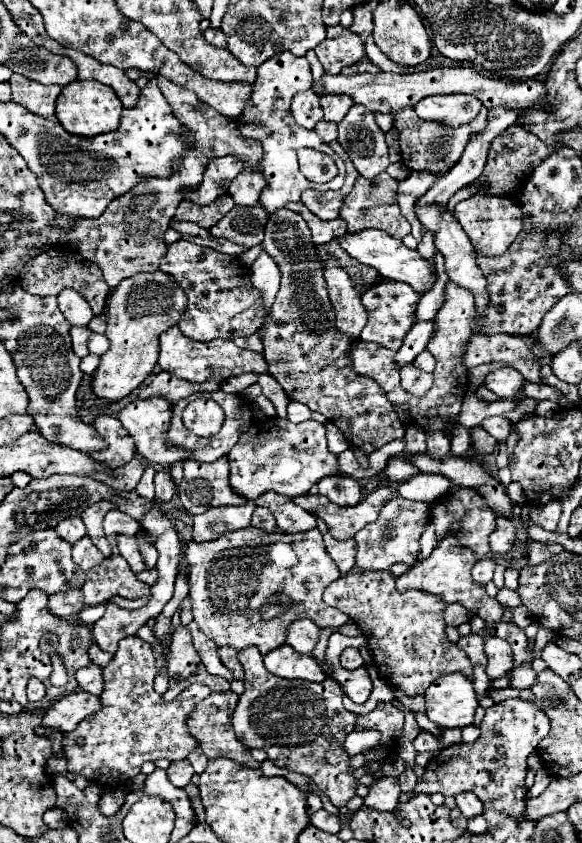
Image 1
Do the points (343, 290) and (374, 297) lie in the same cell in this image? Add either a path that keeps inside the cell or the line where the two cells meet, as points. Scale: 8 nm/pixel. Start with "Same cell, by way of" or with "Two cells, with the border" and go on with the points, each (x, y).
Two cells, with the border (359, 340), (360, 333), (362, 332), (362, 329), (364, 329), (366, 323), (368, 322), (368, 312), (366, 311), (366, 306), (362, 303), (362, 294)

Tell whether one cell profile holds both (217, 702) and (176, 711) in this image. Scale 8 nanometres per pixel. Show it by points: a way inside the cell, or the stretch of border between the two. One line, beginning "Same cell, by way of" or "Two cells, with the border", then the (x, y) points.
Two cells, with the border (200, 746), (199, 740), (188, 731), (187, 720), (192, 714), (194, 707), (200, 701), (209, 697), (210, 693), (213, 693), (214, 690)

